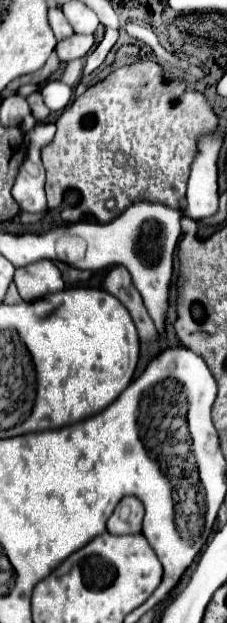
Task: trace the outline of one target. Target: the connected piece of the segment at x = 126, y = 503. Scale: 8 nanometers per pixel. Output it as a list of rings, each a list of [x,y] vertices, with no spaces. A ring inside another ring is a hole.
[[[125,496],[107,520],[107,530],[111,534],[141,534],[143,514],[145,510],[141,500],[135,496]]]

